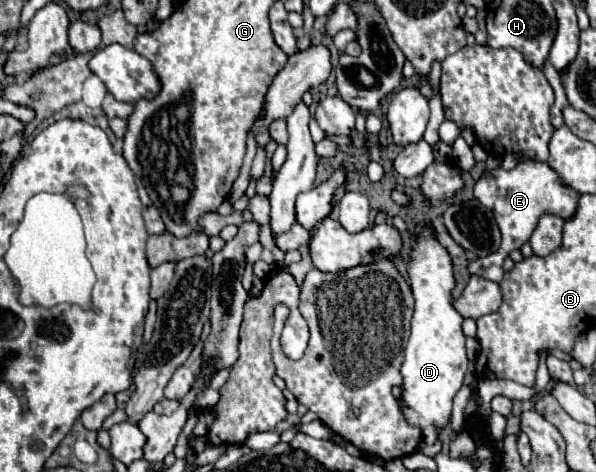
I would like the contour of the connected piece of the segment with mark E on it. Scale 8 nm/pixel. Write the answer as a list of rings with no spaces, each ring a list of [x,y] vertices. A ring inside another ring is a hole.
[[[523,159],[509,171],[505,171],[501,167],[493,169],[493,171],[485,171],[481,175],[481,179],[475,183],[475,197],[487,209],[493,211],[495,221],[501,229],[503,241],[501,241],[501,247],[499,247],[497,253],[469,263],[469,271],[473,275],[481,275],[481,277],[491,279],[495,283],[499,283],[503,279],[505,257],[509,257],[511,251],[521,249],[521,245],[529,241],[529,237],[531,237],[531,233],[533,233],[541,215],[553,213],[553,215],[561,217],[563,221],[567,221],[575,215],[577,201],[579,201],[579,195],[573,189],[561,185],[559,175],[547,163],[535,161],[535,159]]]

